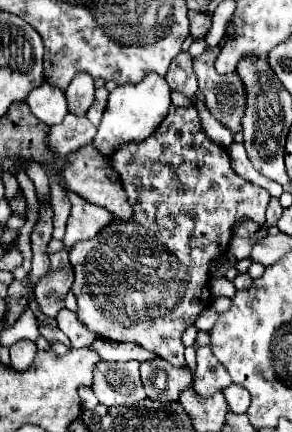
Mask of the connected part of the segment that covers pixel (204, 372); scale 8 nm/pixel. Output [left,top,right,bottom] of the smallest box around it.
[193,347,233,397]

